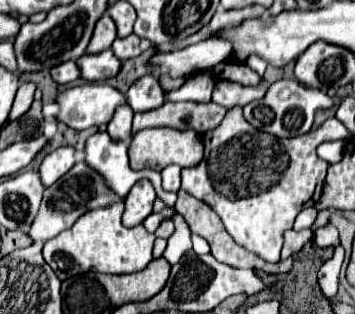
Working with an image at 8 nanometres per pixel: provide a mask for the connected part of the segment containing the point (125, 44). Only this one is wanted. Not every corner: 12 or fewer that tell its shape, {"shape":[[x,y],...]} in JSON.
{"shape":[[135,34],[117,38],[111,46],[119,60],[141,54]]}

